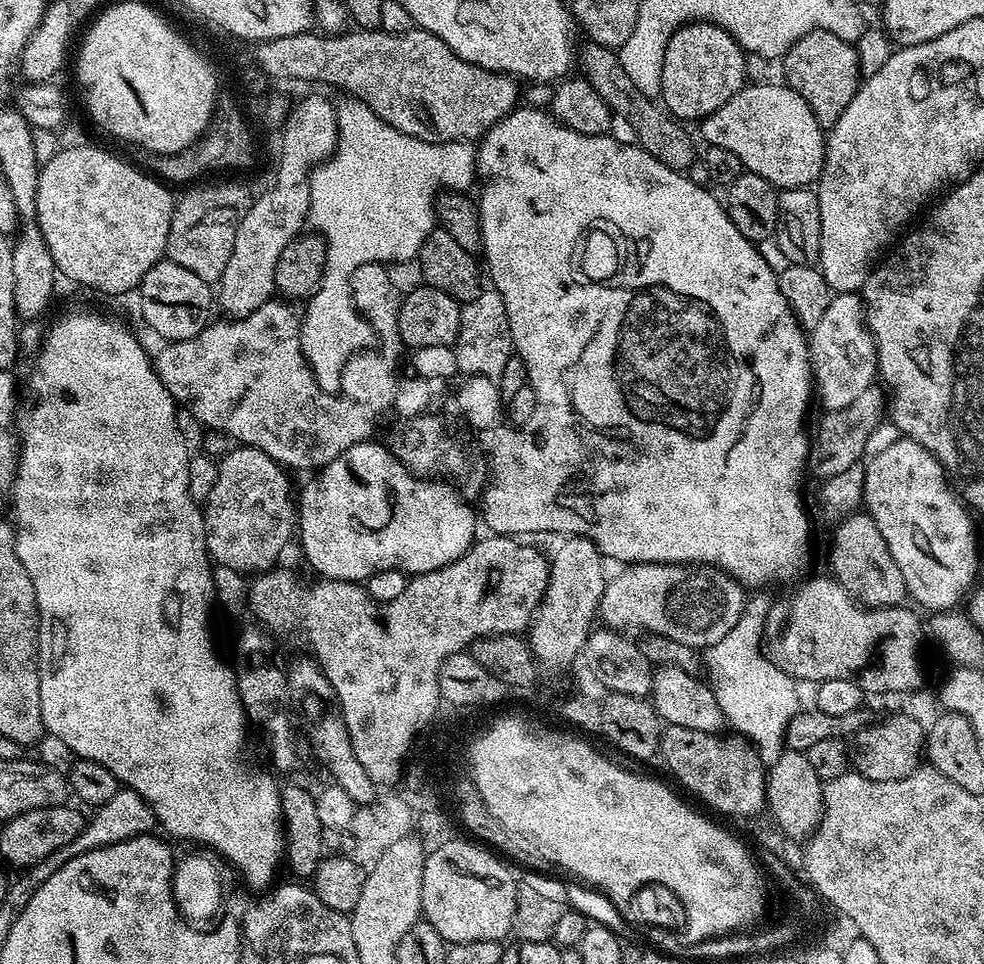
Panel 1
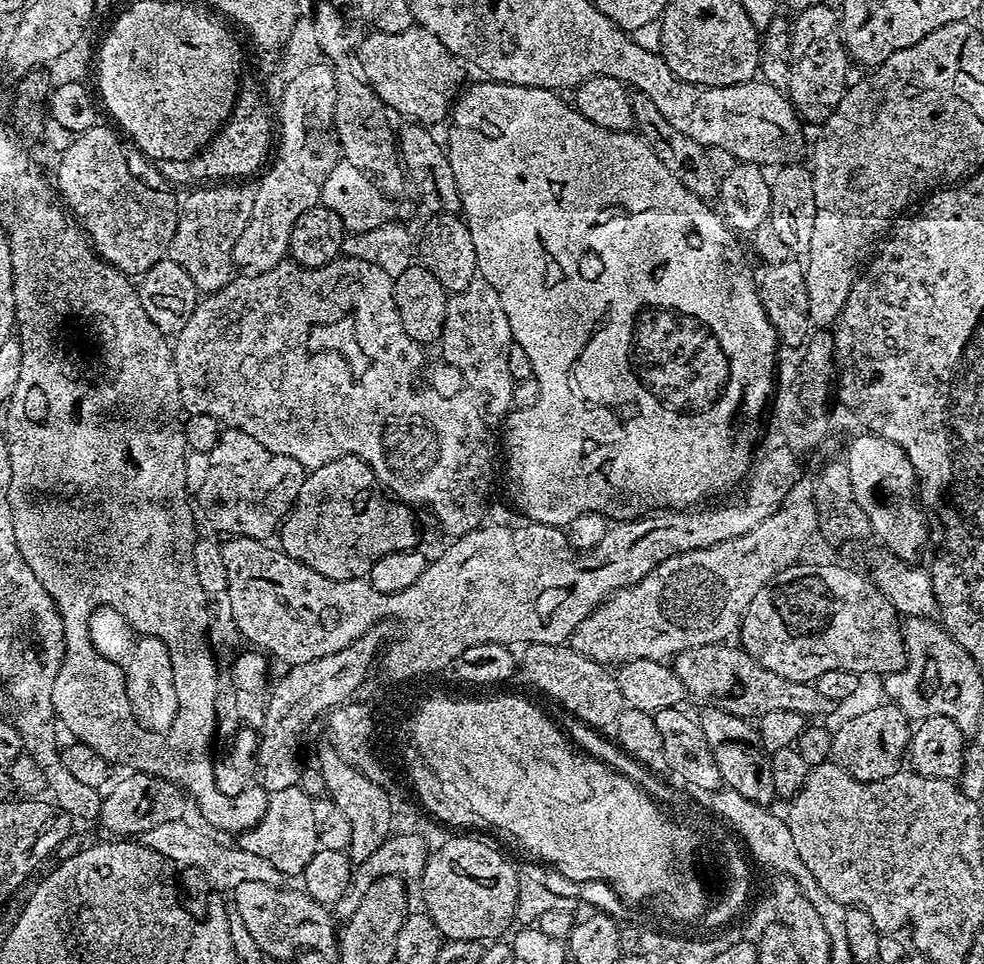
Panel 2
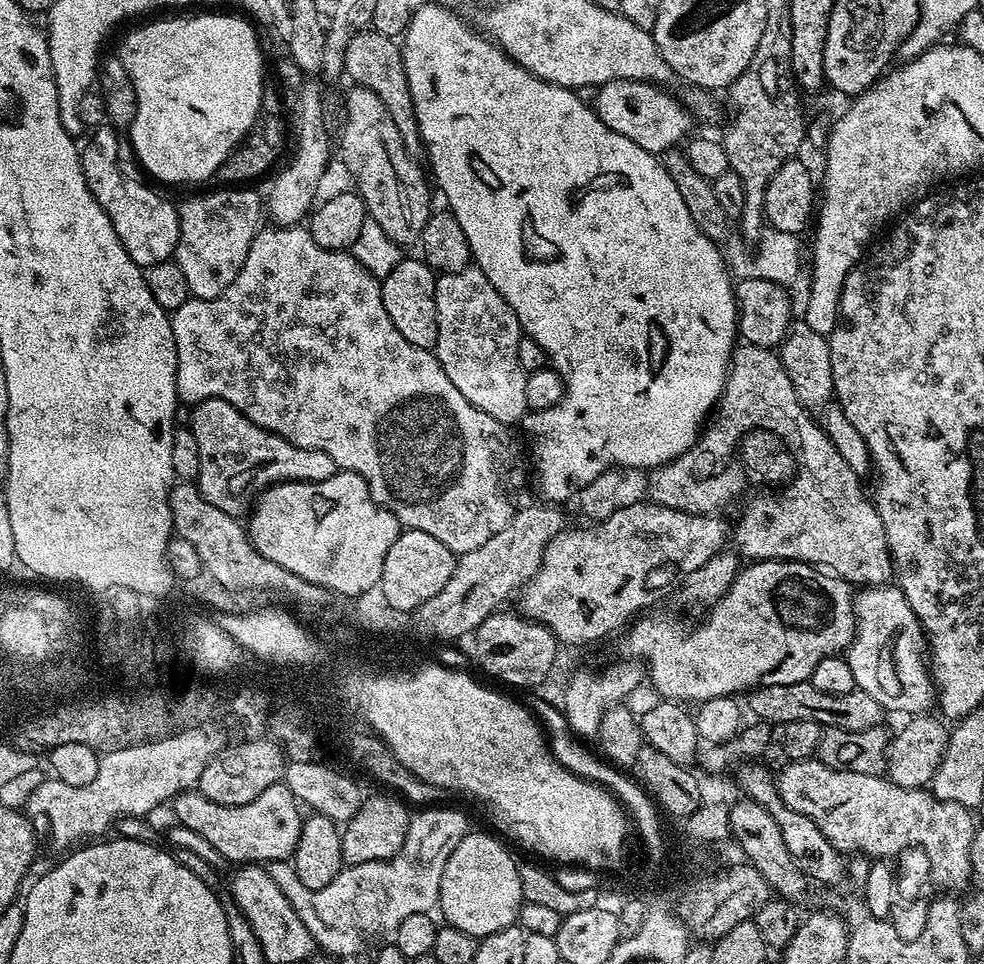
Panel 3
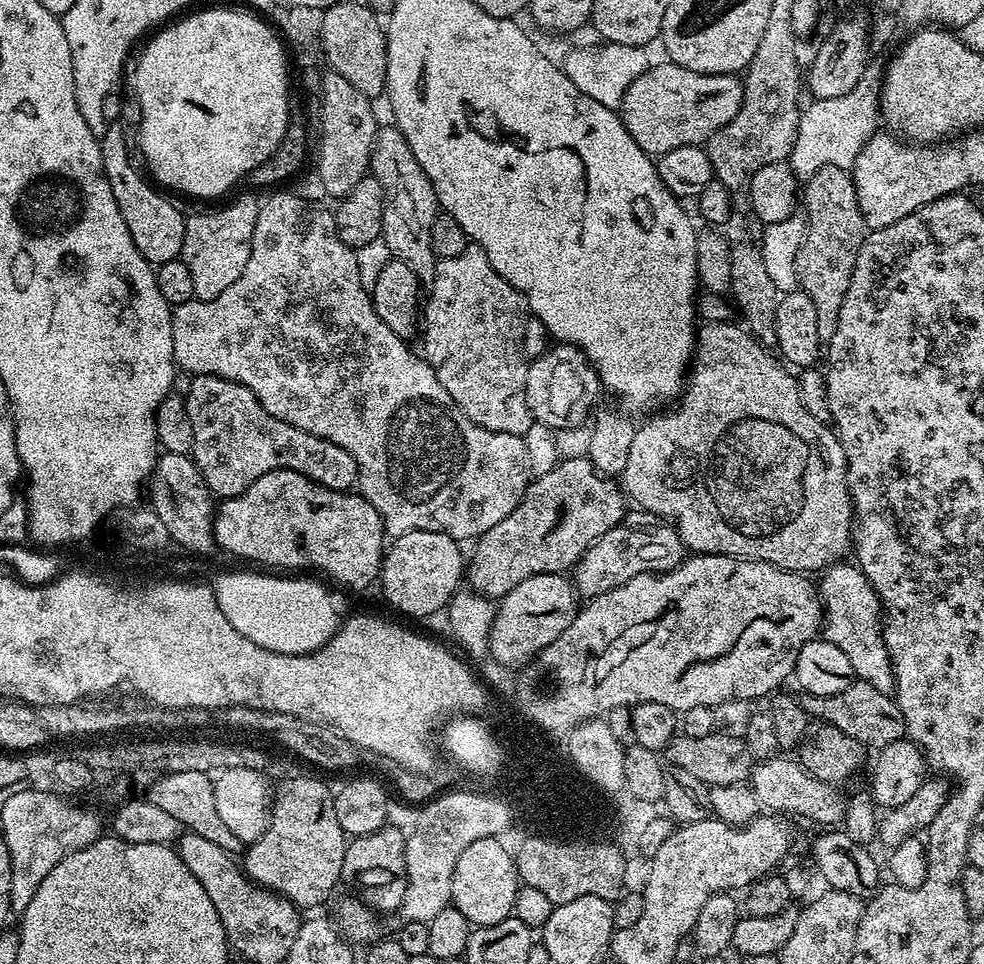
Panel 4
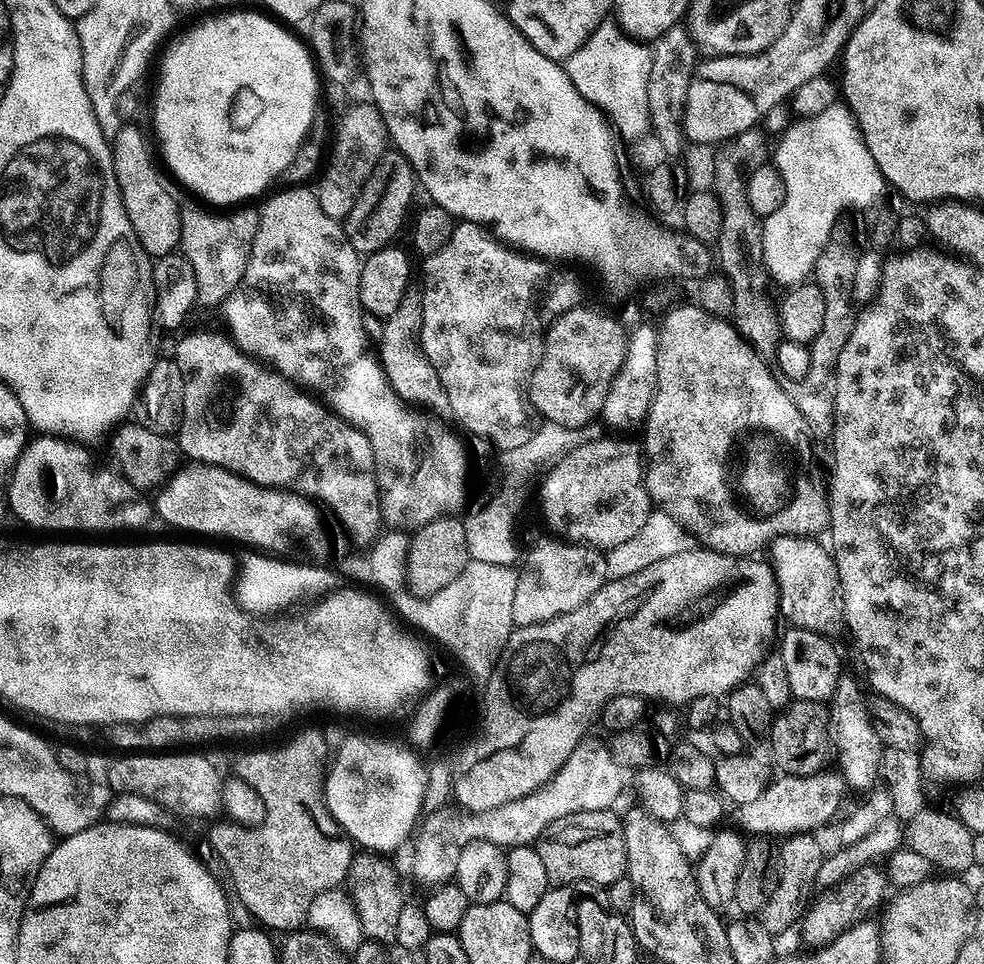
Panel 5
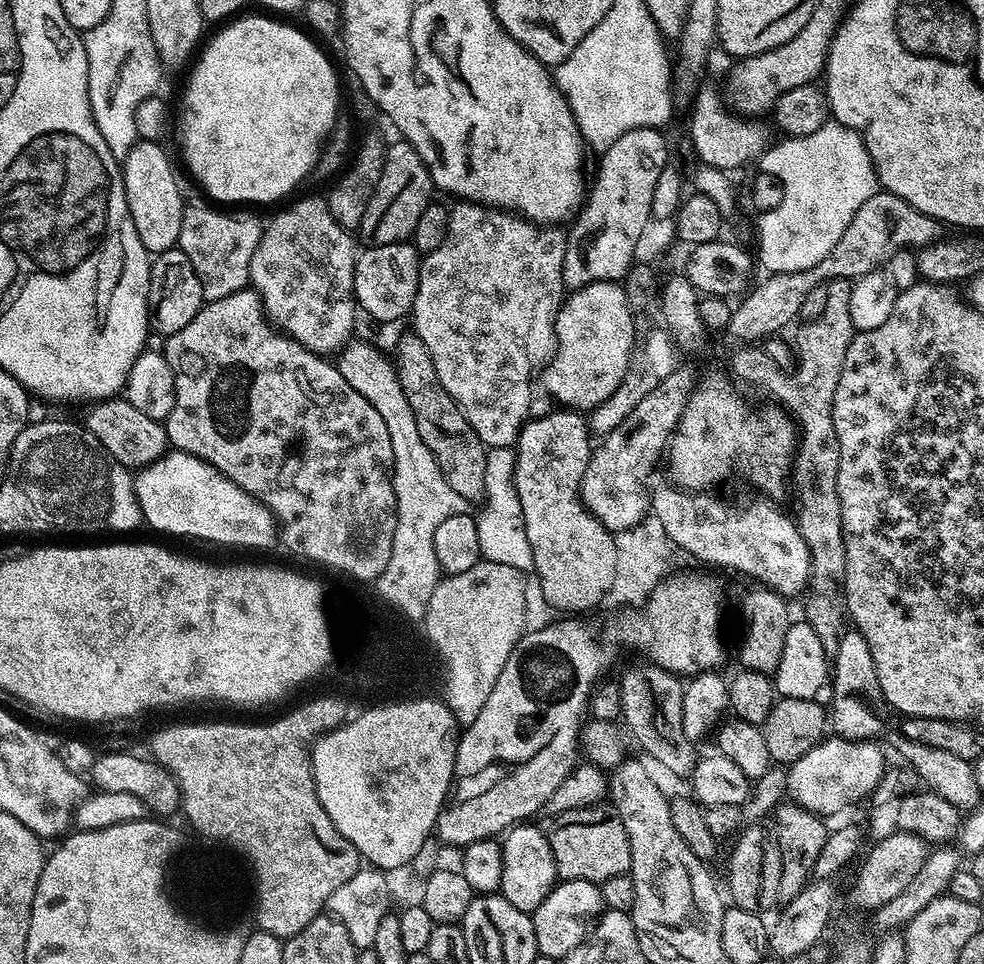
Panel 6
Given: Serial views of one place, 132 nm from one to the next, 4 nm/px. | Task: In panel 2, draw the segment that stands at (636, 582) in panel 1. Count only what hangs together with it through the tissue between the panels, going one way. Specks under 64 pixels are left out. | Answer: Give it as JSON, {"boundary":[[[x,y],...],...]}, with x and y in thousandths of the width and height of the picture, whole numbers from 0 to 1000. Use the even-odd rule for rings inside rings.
{"boundary":[[[816,497],[814,500],[803,506],[801,512],[797,515],[796,521],[793,522],[791,529],[778,537],[777,541],[768,546],[766,550],[762,550],[762,553],[752,555],[750,558],[740,559],[738,562],[728,563],[726,566],[717,568],[707,568],[705,572],[698,572],[697,575],[685,576],[683,579],[679,579],[676,583],[673,583],[665,591],[657,598],[657,600],[650,602],[646,606],[642,606],[638,610],[633,610],[632,613],[626,614],[624,617],[618,619],[613,626],[609,628],[597,639],[596,642],[586,649],[579,670],[587,678],[591,678],[596,683],[601,685],[607,685],[608,688],[615,691],[633,691],[638,686],[682,686],[687,679],[695,674],[701,674],[705,670],[722,670],[723,668],[735,668],[741,663],[740,659],[747,657],[751,652],[752,647],[757,639],[758,633],[761,631],[762,626],[765,624],[767,617],[770,613],[774,612],[774,608],[778,607],[794,594],[795,591],[801,590],[803,586],[810,584],[816,577],[814,577],[822,564],[823,560],[832,553],[832,544],[830,535],[830,525],[828,520],[828,501],[822,497]]]}

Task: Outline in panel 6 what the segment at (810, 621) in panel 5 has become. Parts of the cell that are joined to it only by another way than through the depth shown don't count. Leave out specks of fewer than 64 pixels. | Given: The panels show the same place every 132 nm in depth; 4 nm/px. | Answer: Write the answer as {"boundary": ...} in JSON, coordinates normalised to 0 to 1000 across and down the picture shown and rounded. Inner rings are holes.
{"boundary":[[[678,504],[679,506],[667,506],[664,505],[661,510],[661,531],[662,534],[665,534],[669,537],[669,541],[673,541],[673,547],[677,550],[677,554],[683,560],[684,565],[692,574],[700,573],[701,576],[704,577],[707,581],[712,581],[712,586],[715,587],[724,587],[720,585],[729,585],[732,589],[745,589],[748,593],[753,593],[756,598],[765,598],[768,602],[773,602],[775,609],[777,611],[790,614],[791,617],[798,620],[806,620],[805,618],[809,618],[818,613],[821,608],[821,595],[823,593],[823,575],[821,574],[821,567],[819,566],[819,562],[815,558],[815,554],[809,548],[808,538],[804,534],[801,535],[797,531],[792,531],[790,524],[785,521],[776,521],[780,523],[764,523],[761,527],[756,527],[753,531],[747,531],[744,527],[739,527],[738,524],[735,523],[732,519],[727,519],[726,516],[720,515],[724,512],[704,512],[699,508],[688,508],[686,505]]]}

